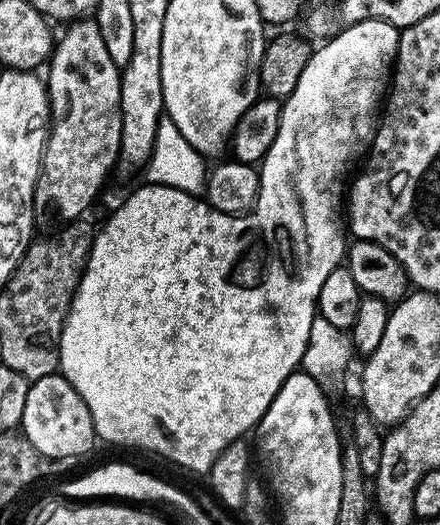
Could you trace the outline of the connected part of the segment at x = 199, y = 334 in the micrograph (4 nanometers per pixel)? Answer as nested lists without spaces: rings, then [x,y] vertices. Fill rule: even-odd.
[[[370,19],[361,21],[355,25],[348,26],[347,29],[340,29],[338,33],[331,37],[329,41],[321,42],[311,52],[308,63],[304,67],[304,71],[300,71],[300,79],[296,79],[296,87],[291,91],[290,96],[281,102],[281,113],[279,115],[279,130],[276,131],[276,137],[272,141],[270,153],[276,155],[278,153],[278,165],[274,165],[270,170],[259,172],[258,175],[258,200],[255,201],[253,209],[249,213],[235,215],[232,213],[221,213],[212,208],[205,199],[201,196],[185,193],[176,187],[168,187],[167,185],[155,185],[153,183],[142,183],[135,193],[130,193],[122,201],[122,206],[107,219],[102,225],[102,230],[99,228],[94,235],[92,247],[86,254],[86,270],[82,273],[82,278],[78,284],[78,290],[74,293],[74,298],[70,300],[70,309],[66,313],[66,322],[62,328],[62,334],[58,340],[58,369],[61,376],[68,379],[68,383],[72,383],[72,387],[80,395],[80,399],[84,399],[84,403],[88,407],[88,411],[92,415],[92,423],[94,431],[99,442],[107,441],[110,445],[131,445],[134,449],[147,449],[150,453],[159,453],[162,457],[167,457],[174,465],[179,465],[182,469],[191,469],[194,473],[209,474],[211,467],[216,463],[216,459],[220,455],[220,451],[224,451],[224,447],[228,447],[233,441],[245,438],[246,432],[253,430],[258,422],[268,411],[268,407],[272,403],[272,399],[276,399],[276,395],[280,391],[280,387],[284,383],[284,379],[288,379],[288,375],[292,375],[302,364],[302,356],[308,347],[308,335],[314,326],[314,318],[318,308],[318,296],[320,295],[320,287],[324,287],[324,279],[328,279],[328,275],[332,275],[332,271],[339,268],[343,264],[346,251],[348,248],[348,233],[344,228],[344,209],[342,213],[342,191],[344,195],[344,185],[342,189],[342,180],[346,177],[346,172],[354,165],[354,160],[365,158],[367,156],[370,144],[374,141],[374,130],[380,120],[380,106],[383,104],[384,98],[388,93],[388,82],[392,77],[392,70],[395,60],[398,56],[398,34],[400,30],[392,23],[384,23],[380,19]]]

